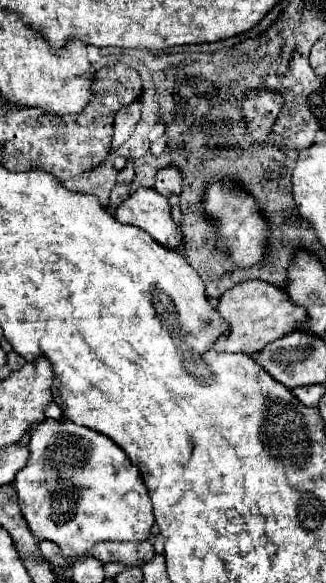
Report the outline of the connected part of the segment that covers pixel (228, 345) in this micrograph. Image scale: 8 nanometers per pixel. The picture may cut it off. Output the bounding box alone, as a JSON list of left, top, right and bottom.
[215,281,307,353]

